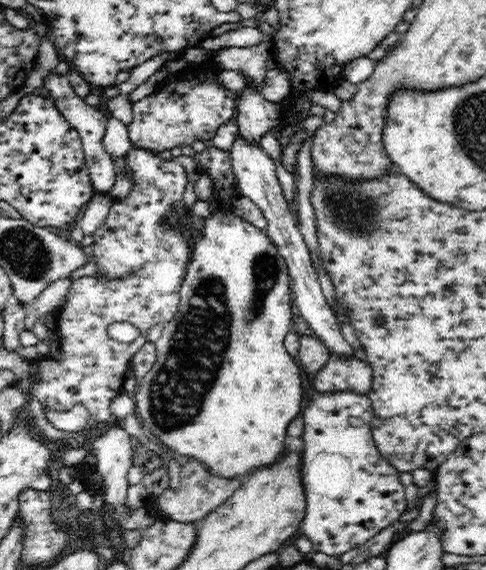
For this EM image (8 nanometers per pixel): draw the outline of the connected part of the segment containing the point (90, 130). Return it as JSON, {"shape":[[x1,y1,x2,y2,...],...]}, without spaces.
{"shape":[[49,73,44,79,44,86,49,95,55,101,55,105,59,108,59,112,65,116,67,122,77,130,82,142,82,148,85,154,85,161,93,187,97,193,108,193,115,185,115,177,118,174,115,171,113,157,106,153,103,148,103,136,106,132,107,122,109,118,95,106,91,106,83,100,81,96,73,89,71,82,66,75]]}

